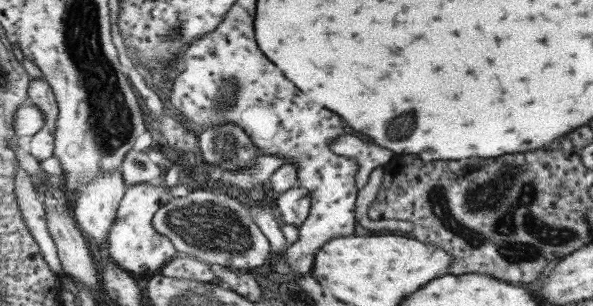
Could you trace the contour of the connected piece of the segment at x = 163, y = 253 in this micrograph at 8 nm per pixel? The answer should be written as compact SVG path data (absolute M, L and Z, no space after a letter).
M143 183L126 187L117 220L109 234L109 247L106 251L115 264L119 264L133 276L145 278L145 274L157 274L165 264L169 264L179 255L175 243L161 232L157 232L152 225L155 214L173 198L164 184Z

